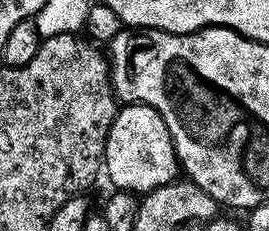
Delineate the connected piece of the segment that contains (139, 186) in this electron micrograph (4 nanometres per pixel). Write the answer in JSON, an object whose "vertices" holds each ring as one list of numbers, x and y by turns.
{"vertices":[[126,103,119,108,106,136,104,173,110,176,115,190,139,195,179,180,178,156,174,150,172,135,168,131,168,123,164,123,160,111,137,103]]}

